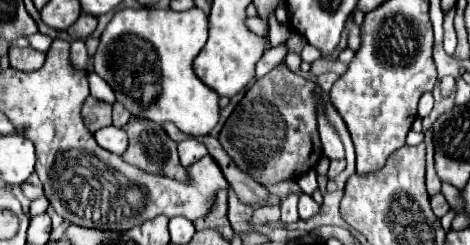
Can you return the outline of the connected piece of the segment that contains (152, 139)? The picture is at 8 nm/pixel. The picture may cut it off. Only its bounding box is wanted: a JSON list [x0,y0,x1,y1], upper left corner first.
[122,118,188,180]

